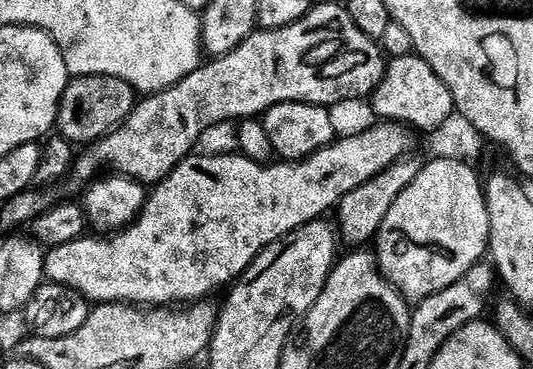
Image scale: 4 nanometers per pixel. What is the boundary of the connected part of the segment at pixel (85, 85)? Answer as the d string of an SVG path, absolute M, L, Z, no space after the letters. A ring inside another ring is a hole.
M77 76L69 79L60 99L55 131L73 146L90 146L110 135L119 124L124 124L138 103L138 93L122 78L113 76Z

